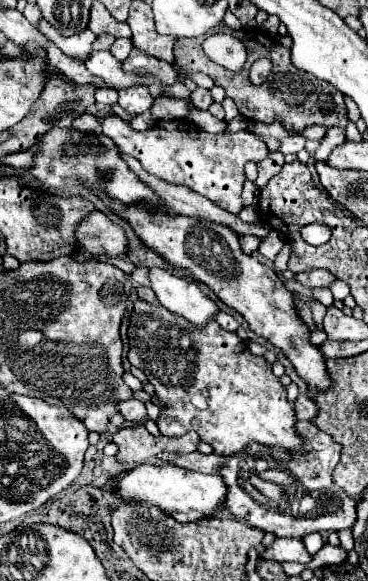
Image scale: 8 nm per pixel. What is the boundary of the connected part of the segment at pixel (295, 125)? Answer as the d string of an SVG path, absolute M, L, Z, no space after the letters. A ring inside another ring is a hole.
M241 28L235 34L247 46L247 64L241 72L231 72L219 64L213 64L201 50L201 36L177 40L175 64L181 66L185 72L205 72L207 76L211 76L217 86L225 88L227 96L237 104L239 112L245 118L259 120L263 124L271 124L275 114L281 114L281 118L283 118L281 124L289 132L301 132L313 124L319 124L325 128L331 128L331 126L345 128L347 110L345 110L345 102L341 98L341 92L335 86L329 86L327 82L321 82L321 80L313 78L311 74L297 70L293 66L293 62L289 62L289 48L285 48L275 38L269 38L267 32L257 30L257 28L251 28L251 30ZM257 58L269 58L273 62L273 72L269 74L267 82L261 86L253 86L249 82L249 66L251 66L251 60L257 60Z

